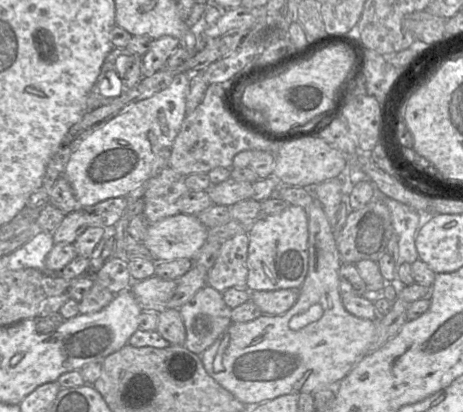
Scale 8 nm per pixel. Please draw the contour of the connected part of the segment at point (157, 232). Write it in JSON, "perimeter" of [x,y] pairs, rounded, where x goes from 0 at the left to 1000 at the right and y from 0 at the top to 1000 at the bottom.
{"perimeter":[[[384,517],[326,544],[309,590],[333,619],[337,638],[382,629],[419,631],[447,585],[447,566],[449,553],[428,534],[425,524]]]}

